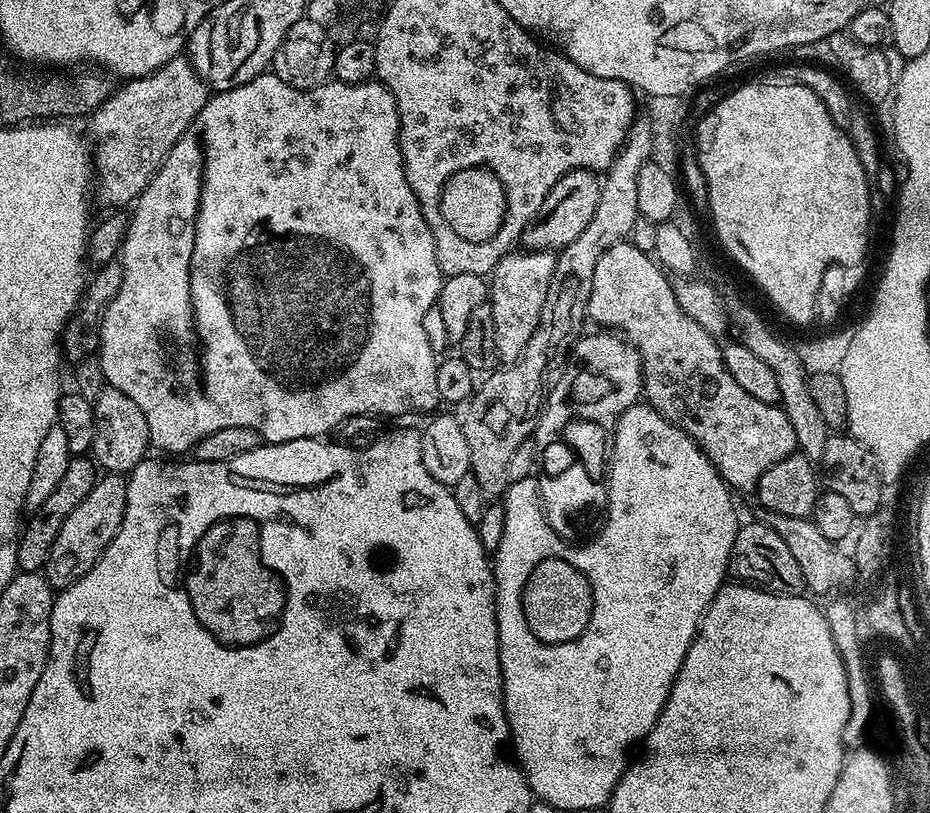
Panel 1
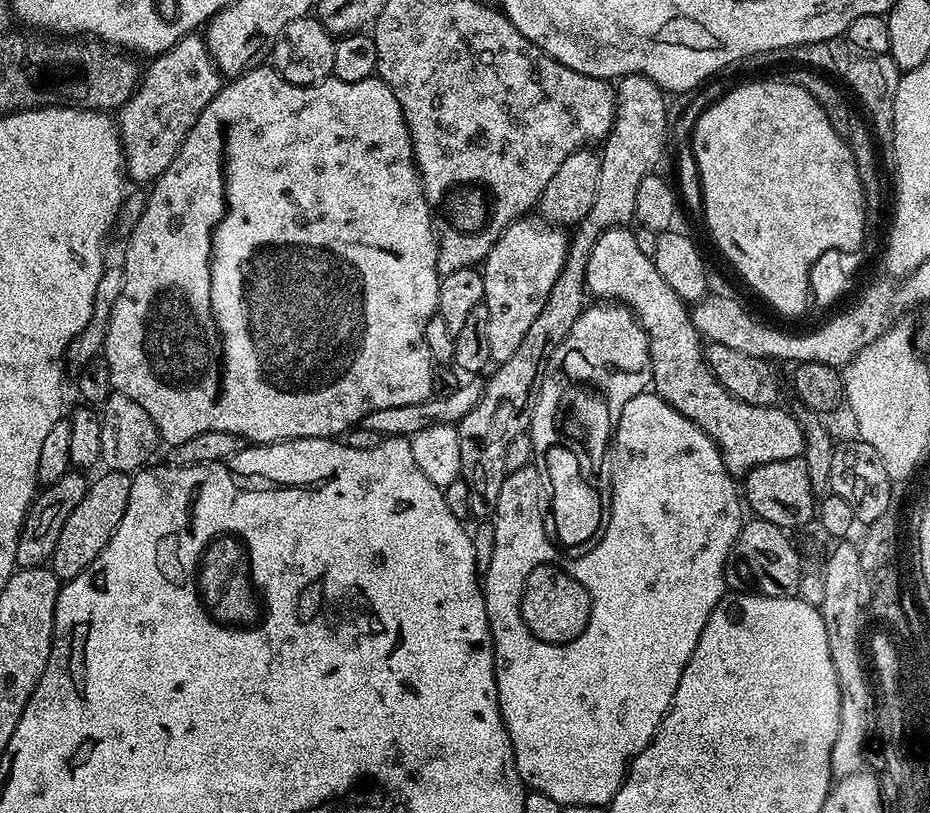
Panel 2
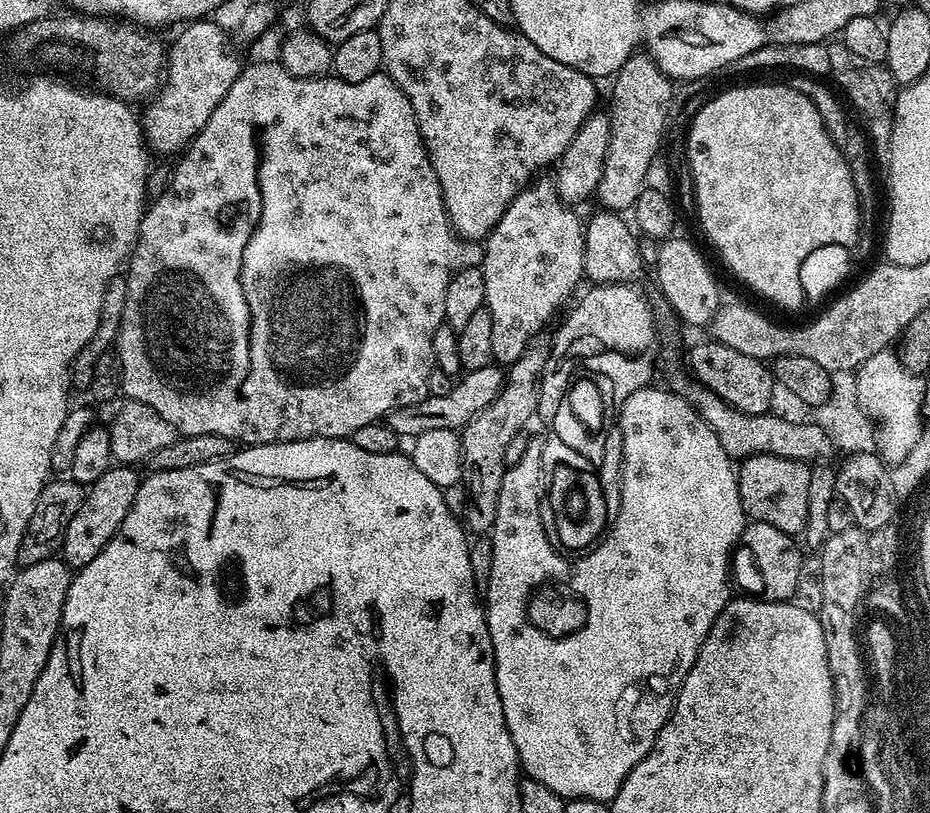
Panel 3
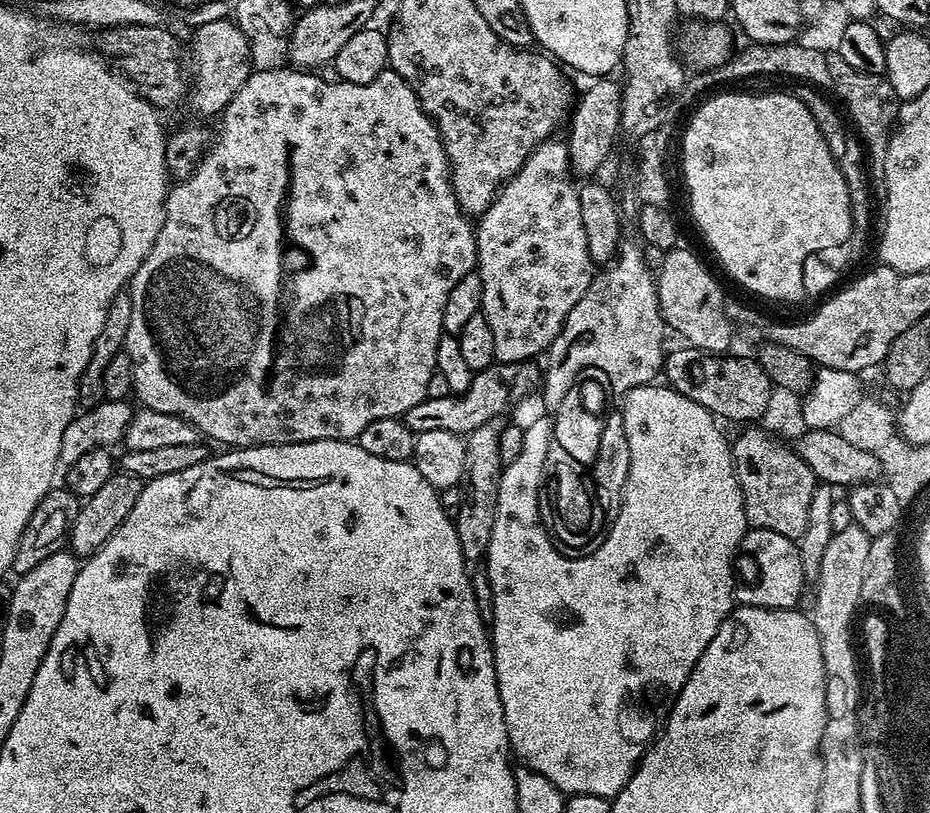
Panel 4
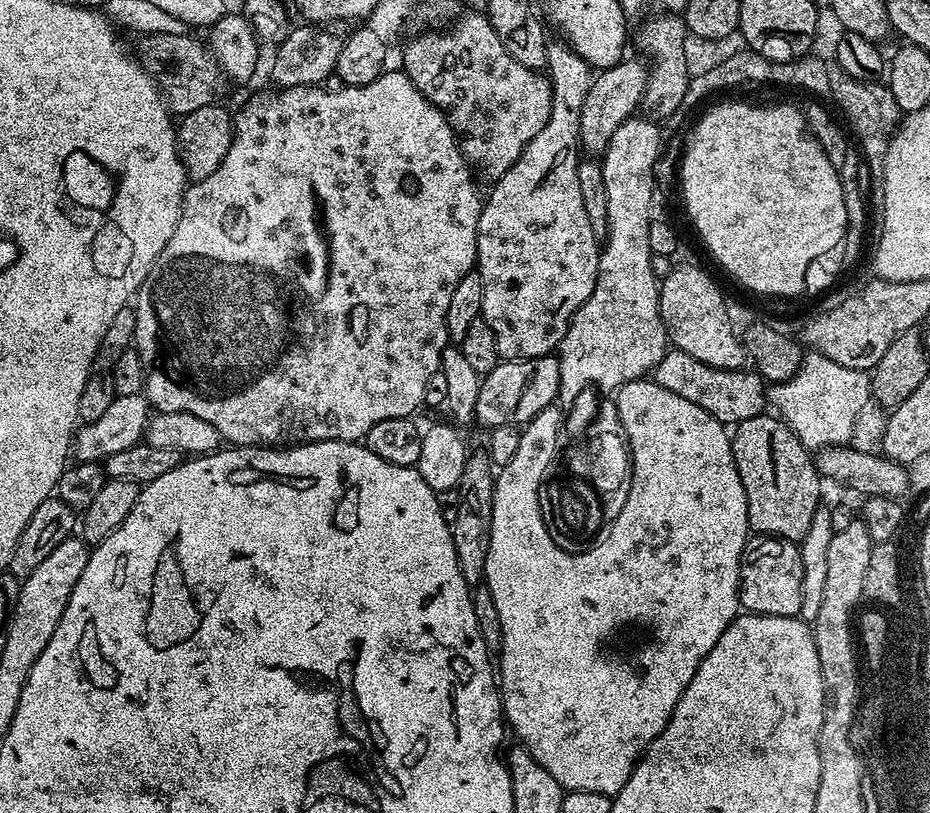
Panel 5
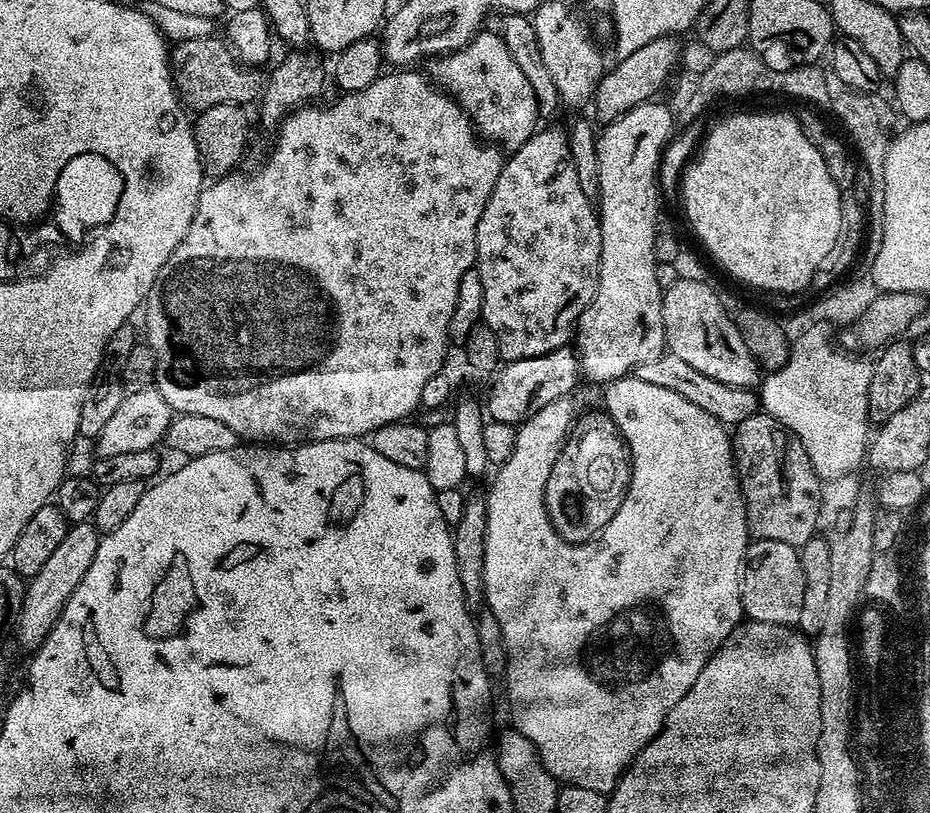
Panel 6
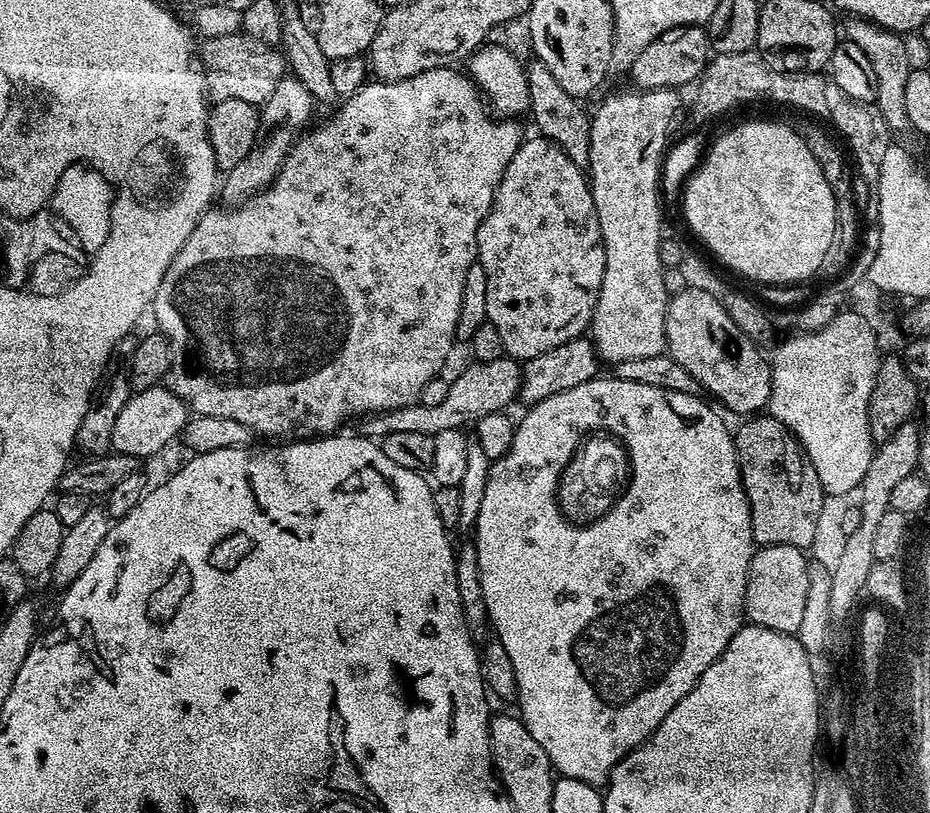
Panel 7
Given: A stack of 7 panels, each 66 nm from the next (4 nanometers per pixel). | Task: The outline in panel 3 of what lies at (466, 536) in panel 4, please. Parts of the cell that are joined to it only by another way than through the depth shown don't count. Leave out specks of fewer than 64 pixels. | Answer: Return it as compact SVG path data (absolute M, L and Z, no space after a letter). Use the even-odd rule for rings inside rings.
M544 334L535 336L526 346L524 353L507 369L504 389L498 394L498 398L494 402L490 402L490 406L486 406L486 410L482 410L482 414L478 414L459 433L460 449L462 450L462 483L468 490L468 499L470 501L462 520L469 533L491 533L494 522L496 521L496 515L498 514L498 494L500 493L502 478L504 477L506 467L504 462L506 446L510 443L510 438L514 438L514 434L525 431L526 426L524 426L524 423L536 412L536 379L539 376L541 378L542 373L549 366L549 351L549 337Z

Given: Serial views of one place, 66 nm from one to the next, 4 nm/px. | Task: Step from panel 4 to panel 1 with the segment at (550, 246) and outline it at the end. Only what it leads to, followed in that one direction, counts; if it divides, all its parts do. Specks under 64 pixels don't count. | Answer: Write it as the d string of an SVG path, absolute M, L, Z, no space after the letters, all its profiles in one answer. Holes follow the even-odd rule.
M513 250L504 256L490 274L490 303L494 314L494 342L499 363L511 366L520 359L526 342L538 326L542 314L542 302L546 302L546 290L550 290L550 278L554 274L556 256L550 252Z

